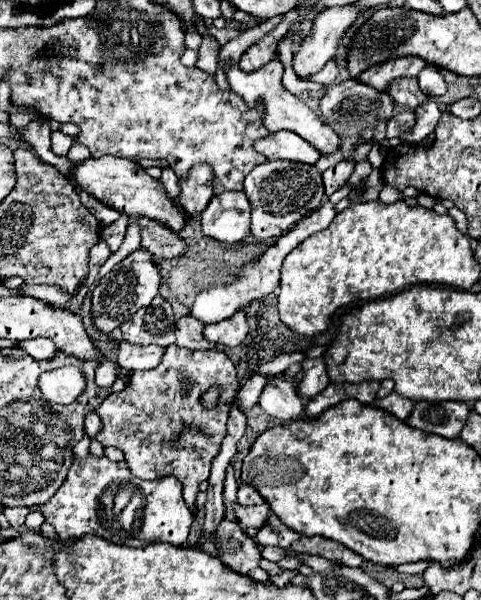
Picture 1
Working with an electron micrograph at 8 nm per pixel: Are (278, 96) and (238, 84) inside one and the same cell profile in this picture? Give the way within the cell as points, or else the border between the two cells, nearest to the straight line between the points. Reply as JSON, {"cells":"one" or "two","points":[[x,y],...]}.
{"cells":"one","points":[[258,82]]}

